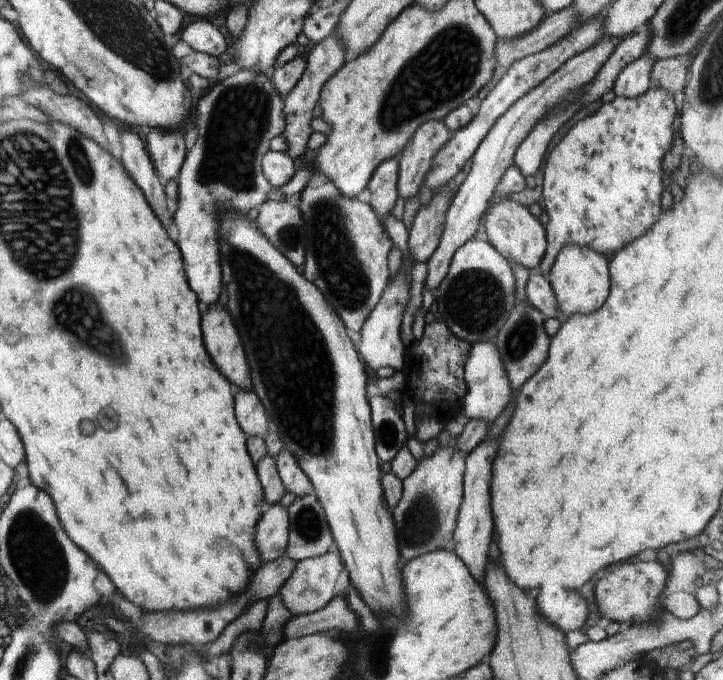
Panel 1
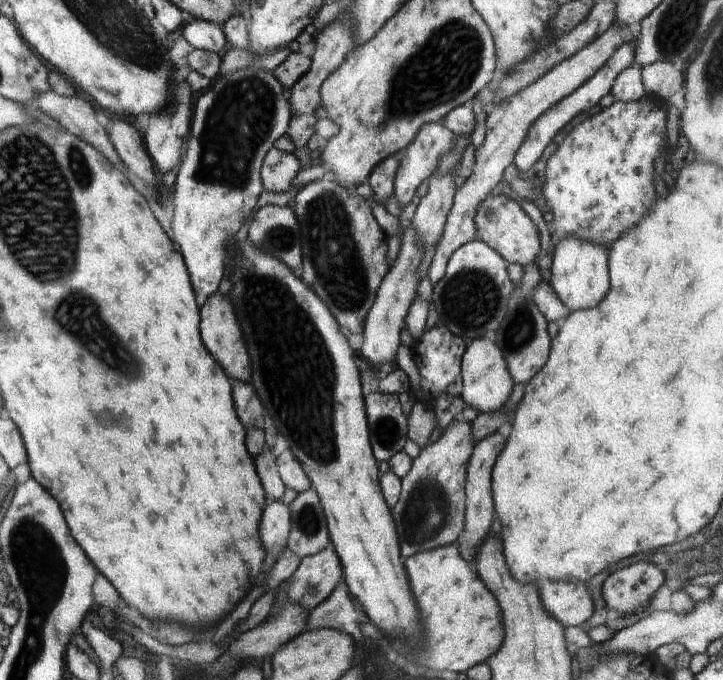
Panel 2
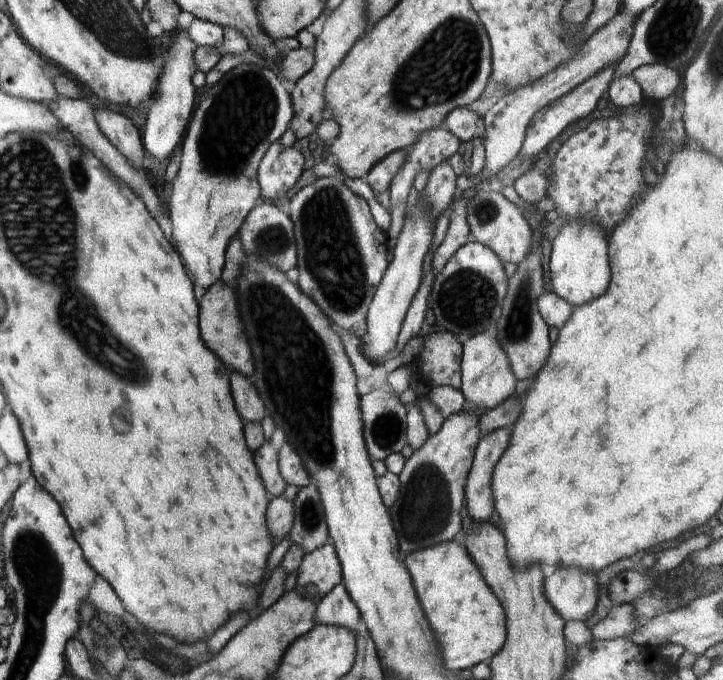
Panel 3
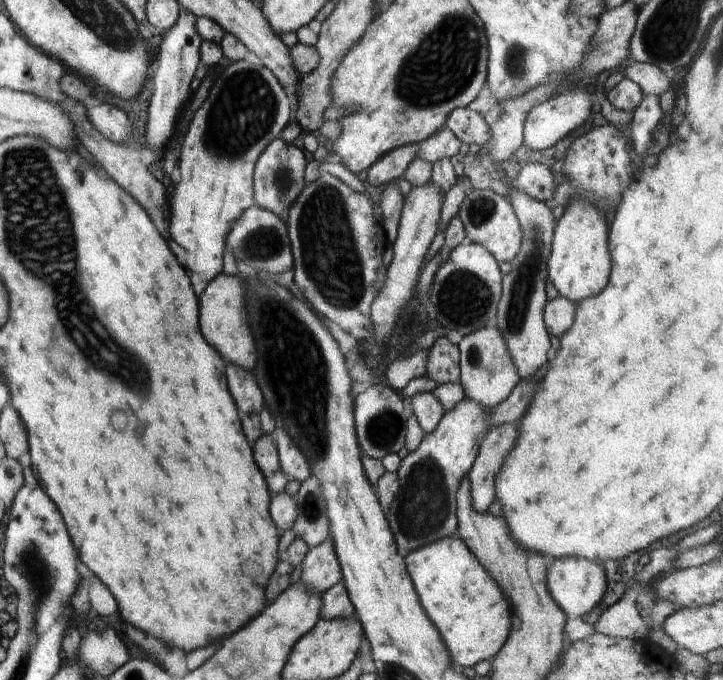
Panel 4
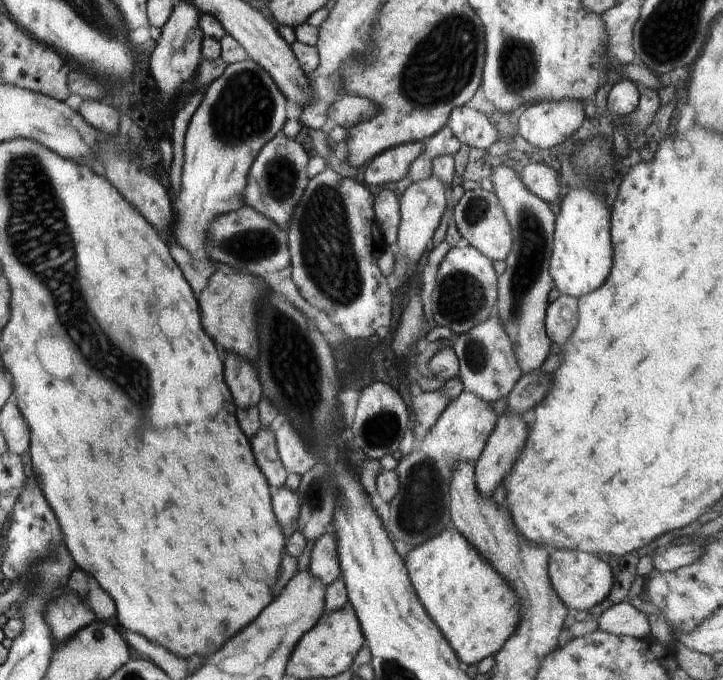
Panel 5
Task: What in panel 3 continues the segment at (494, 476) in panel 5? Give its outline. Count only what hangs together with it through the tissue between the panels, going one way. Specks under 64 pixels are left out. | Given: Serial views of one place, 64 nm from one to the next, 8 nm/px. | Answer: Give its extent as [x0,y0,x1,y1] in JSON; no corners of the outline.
[464,427,511,524]

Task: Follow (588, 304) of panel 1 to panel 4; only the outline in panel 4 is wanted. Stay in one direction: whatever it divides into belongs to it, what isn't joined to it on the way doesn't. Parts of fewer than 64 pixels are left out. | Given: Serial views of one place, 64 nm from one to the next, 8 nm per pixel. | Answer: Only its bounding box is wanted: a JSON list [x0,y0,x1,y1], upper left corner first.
[548,200,612,305]

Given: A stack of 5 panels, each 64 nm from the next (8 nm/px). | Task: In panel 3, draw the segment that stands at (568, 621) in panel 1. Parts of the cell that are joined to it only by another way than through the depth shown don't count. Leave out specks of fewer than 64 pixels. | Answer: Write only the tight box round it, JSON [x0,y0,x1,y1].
[545,568,599,622]

